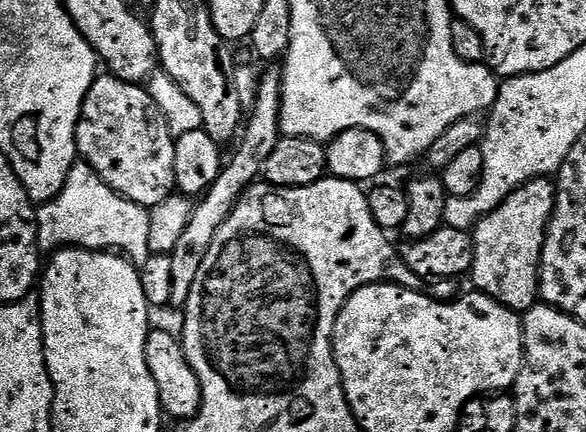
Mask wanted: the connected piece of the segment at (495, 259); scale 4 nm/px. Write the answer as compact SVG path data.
M535 178L519 186L493 214L474 227L474 264L470 279L477 291L488 294L511 310L523 312L537 305L540 292L540 257L548 222L556 206L556 187L548 178Z

